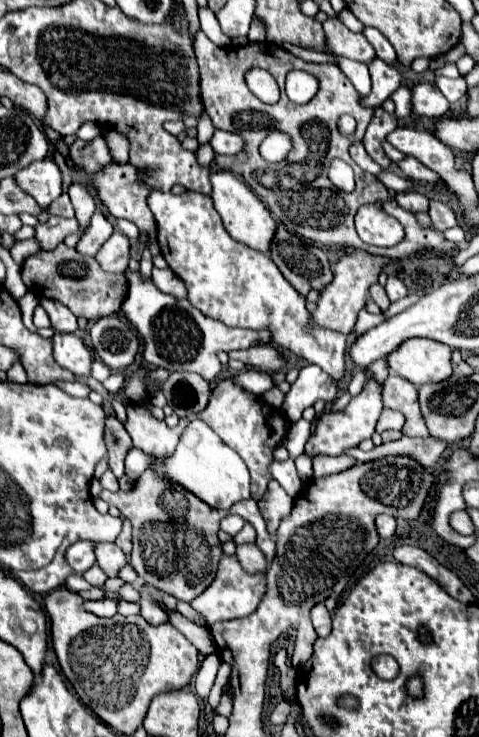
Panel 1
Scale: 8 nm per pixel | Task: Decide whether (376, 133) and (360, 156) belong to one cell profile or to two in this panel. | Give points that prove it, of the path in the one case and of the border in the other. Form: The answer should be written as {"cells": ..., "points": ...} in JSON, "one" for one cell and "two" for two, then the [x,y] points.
{"cells":"two","points":[[362,141],[365,150],[369,153],[369,156],[371,156],[371,158],[373,158],[373,160],[377,162],[377,164],[381,166],[382,169]]}

